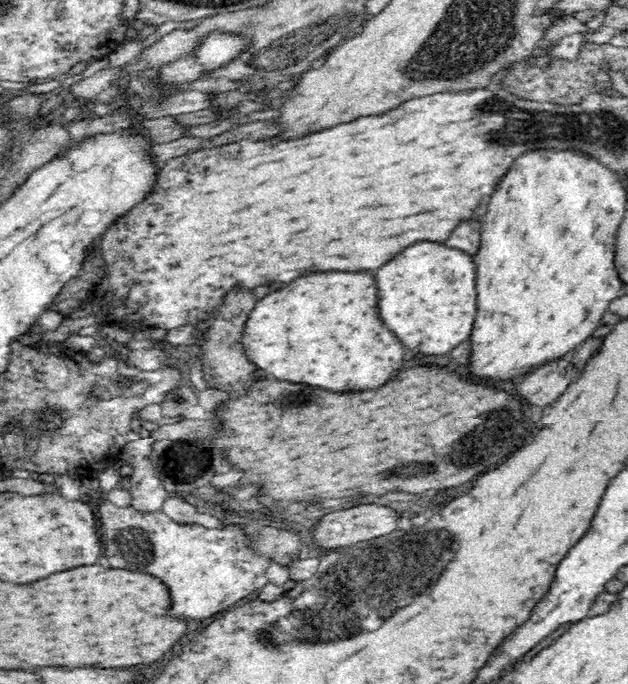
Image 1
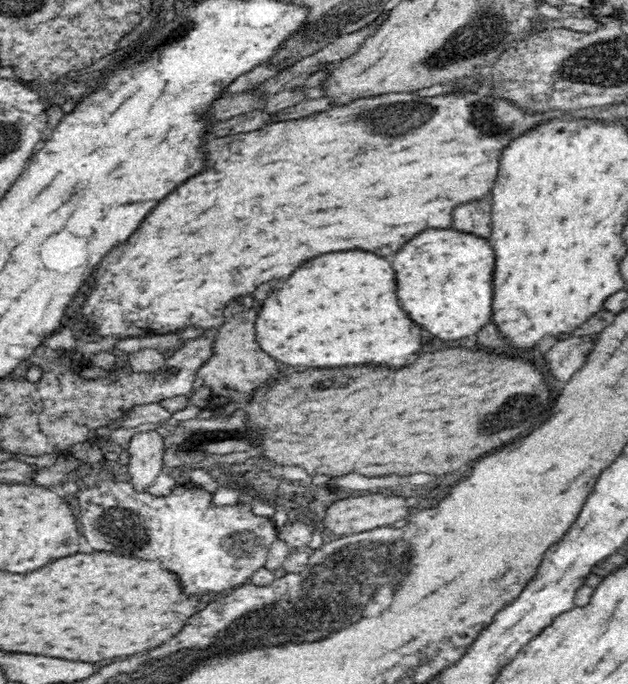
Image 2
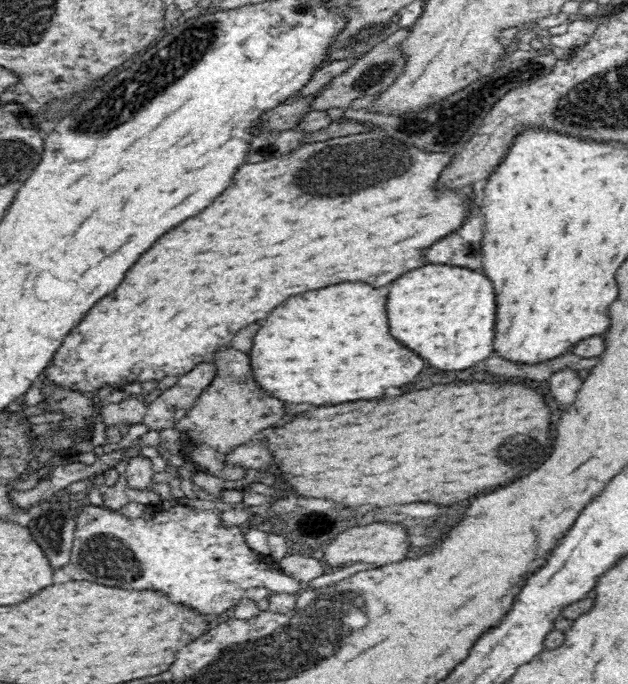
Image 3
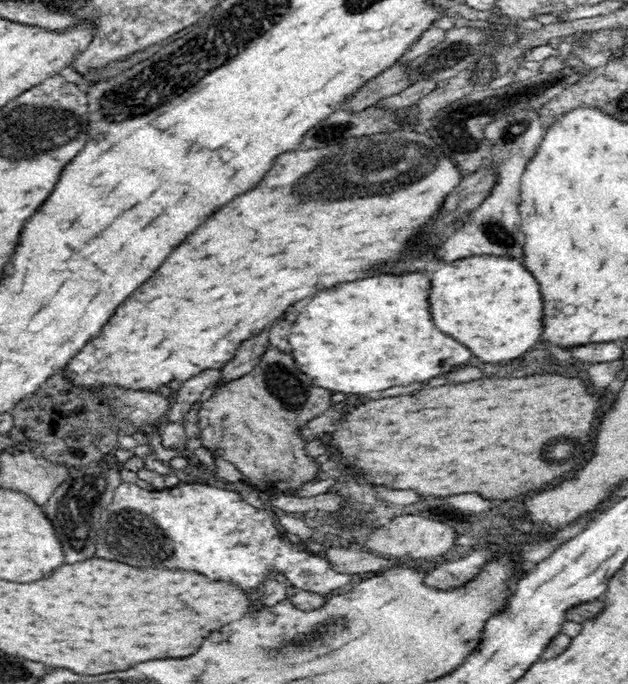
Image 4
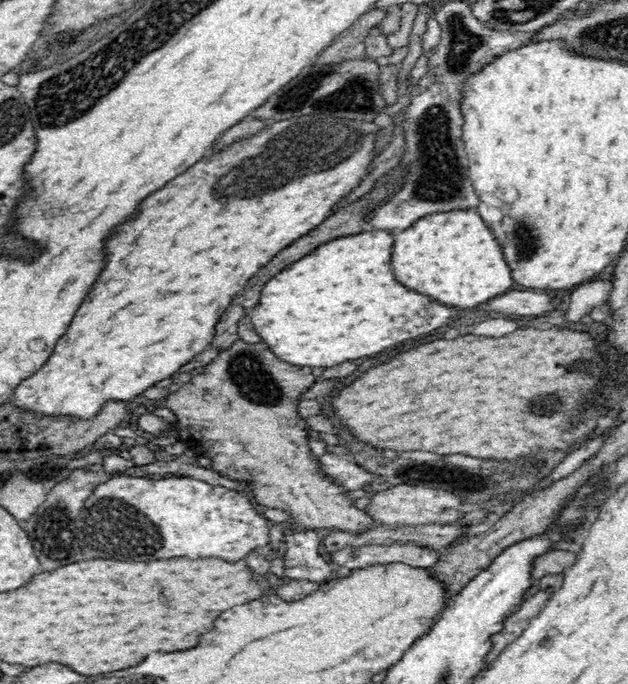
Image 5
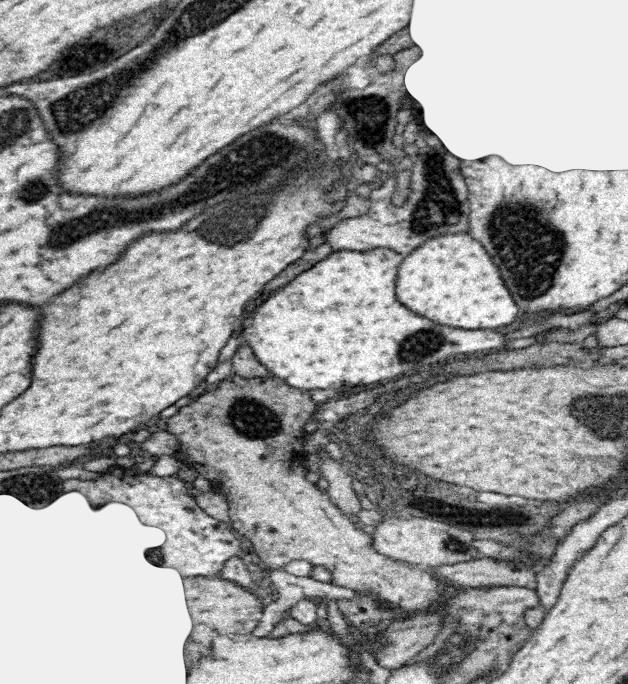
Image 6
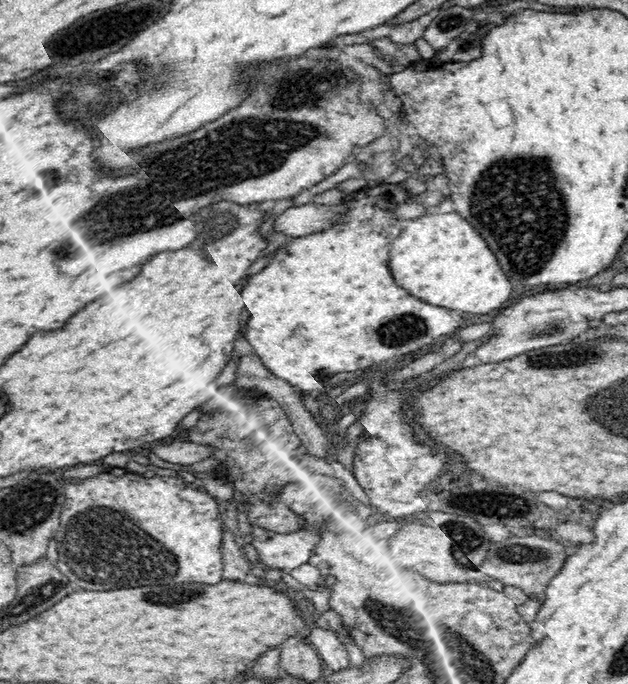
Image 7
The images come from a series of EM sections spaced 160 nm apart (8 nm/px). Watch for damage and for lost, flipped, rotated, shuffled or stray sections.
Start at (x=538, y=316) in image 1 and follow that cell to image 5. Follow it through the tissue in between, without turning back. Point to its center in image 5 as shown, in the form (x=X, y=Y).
(x=561, y=147)

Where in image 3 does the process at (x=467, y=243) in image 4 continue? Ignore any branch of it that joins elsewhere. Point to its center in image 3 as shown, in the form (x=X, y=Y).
(x=464, y=248)

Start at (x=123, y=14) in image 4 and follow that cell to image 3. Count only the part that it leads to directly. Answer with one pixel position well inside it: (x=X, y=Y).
(x=49, y=29)

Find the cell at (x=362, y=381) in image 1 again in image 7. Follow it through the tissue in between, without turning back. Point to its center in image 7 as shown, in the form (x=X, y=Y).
(x=327, y=305)

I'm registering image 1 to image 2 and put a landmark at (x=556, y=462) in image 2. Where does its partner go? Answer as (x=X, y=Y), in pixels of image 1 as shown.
(x=561, y=469)

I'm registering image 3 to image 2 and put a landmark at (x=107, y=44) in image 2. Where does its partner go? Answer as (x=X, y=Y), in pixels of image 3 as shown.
(x=102, y=78)

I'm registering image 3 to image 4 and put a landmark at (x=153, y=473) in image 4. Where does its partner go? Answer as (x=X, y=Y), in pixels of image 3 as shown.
(x=123, y=490)

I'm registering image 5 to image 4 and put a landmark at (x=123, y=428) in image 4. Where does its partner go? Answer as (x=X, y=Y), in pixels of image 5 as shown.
(x=97, y=427)

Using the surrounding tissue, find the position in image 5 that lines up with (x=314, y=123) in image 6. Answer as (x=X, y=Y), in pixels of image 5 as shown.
(x=303, y=93)

